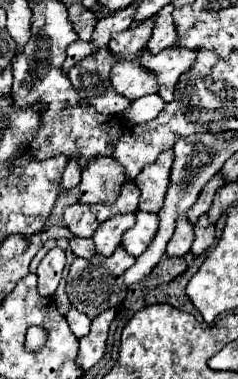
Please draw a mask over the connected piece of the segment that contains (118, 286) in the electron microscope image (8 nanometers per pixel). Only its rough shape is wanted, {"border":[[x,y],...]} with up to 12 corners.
{"border":[[123,247],[111,257],[75,259],[67,275],[71,307],[89,319],[121,305]]}

